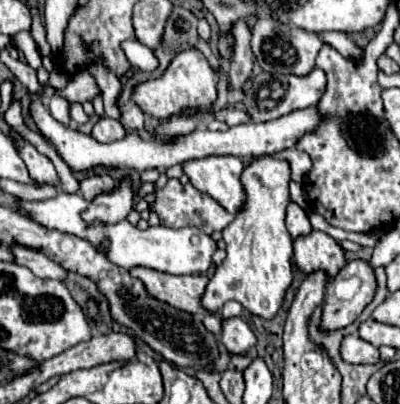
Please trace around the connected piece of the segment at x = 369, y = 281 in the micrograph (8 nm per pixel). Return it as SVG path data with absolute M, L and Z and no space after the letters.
M351 260L347 262L341 272L331 278L327 284L327 294L325 294L325 304L323 304L323 318L321 318L321 328L323 330L339 330L349 326L361 312L363 308L373 300L377 288L375 272L365 260Z

